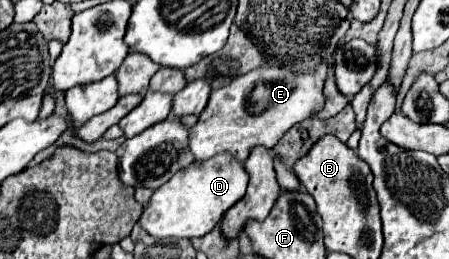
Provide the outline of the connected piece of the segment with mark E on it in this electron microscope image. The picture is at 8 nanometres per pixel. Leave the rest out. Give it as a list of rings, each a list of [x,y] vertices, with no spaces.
[[[321,63],[313,71],[291,71],[287,67],[257,67],[229,85],[211,91],[205,111],[199,115],[197,125],[191,129],[191,153],[203,161],[217,153],[229,151],[239,161],[245,161],[253,147],[261,145],[273,149],[279,139],[297,123],[315,117],[321,111],[325,97],[323,85],[329,65]]]

